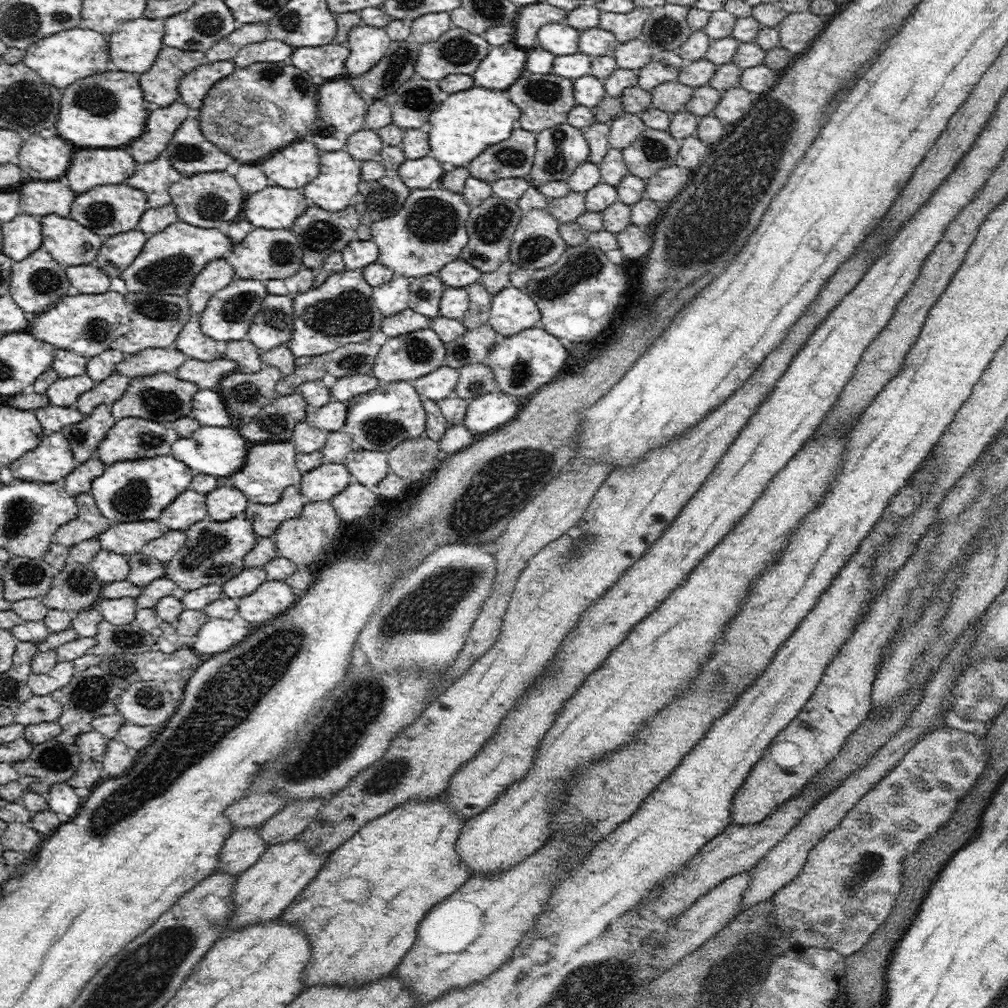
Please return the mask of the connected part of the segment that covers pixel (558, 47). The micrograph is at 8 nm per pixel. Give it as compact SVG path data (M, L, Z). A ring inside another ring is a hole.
M550 22L540 28L537 46L555 56L574 54L579 51L580 32L567 22Z

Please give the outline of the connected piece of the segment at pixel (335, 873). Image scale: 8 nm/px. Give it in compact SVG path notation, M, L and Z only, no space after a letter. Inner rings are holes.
M446 794L434 800L405 802L364 825L351 839L332 851L316 878L282 912L280 919L302 926L312 944L312 962L302 974L304 986L360 986L390 974L410 950L416 928L426 912L446 896L454 894L471 876L470 869L458 860L456 836L464 826L448 808Z

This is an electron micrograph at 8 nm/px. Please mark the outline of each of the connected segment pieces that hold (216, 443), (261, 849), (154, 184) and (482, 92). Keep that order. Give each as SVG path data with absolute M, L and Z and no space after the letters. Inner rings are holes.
M201 425L188 438L179 438L171 447L173 458L184 462L195 474L227 479L244 467L248 452L246 439L240 434L238 425L230 427Z
M260 828L234 829L220 850L216 871L230 873L234 877L248 870L266 852L267 846L260 837Z
M165 153L152 162L136 167L126 184L147 194L147 208L158 208L171 203L169 188L182 178Z
M473 86L468 90L463 90L448 97L440 104L438 110L434 110L429 117L429 145L435 154L435 159L446 167L468 167L473 158L476 158L484 149L506 140L512 129L518 125L520 119L520 108L514 106L508 100L508 90L485 89L484 87Z

